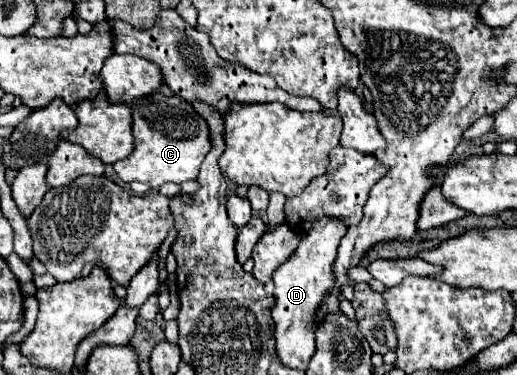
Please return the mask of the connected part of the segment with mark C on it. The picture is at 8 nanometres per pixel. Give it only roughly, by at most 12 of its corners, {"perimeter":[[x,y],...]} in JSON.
{"perimeter":[[136,99],[124,183],[198,177],[210,129],[190,103]]}

